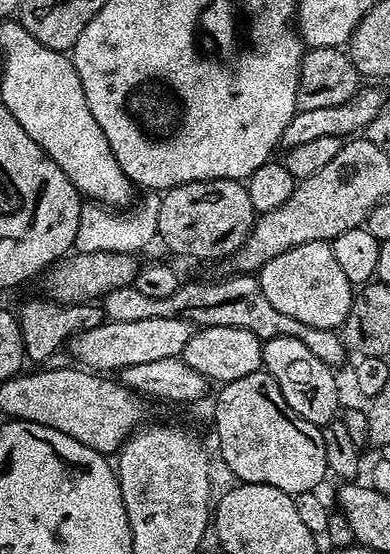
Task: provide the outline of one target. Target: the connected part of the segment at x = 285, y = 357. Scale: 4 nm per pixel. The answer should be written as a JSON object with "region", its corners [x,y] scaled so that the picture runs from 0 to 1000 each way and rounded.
{"region":[[[713,608],[674,617],[674,666],[721,699],[721,713],[731,713],[731,727],[772,749],[772,756],[792,756],[792,764],[833,769],[872,751],[874,736],[864,717],[862,668],[846,659],[823,655],[772,612]]]}

